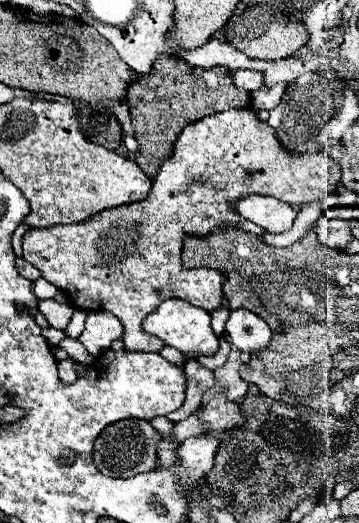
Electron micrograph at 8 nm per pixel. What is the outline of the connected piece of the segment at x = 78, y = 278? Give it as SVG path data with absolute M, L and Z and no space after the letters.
M226 110L212 116L206 116L198 122L188 124L176 144L174 154L166 160L152 184L152 190L146 200L124 204L114 210L102 210L84 222L68 224L68 226L48 226L48 228L32 228L22 238L24 260L36 266L42 272L42 278L54 284L60 292L64 292L78 310L106 310L112 312L124 324L124 344L126 350L138 352L160 352L164 342L156 336L142 332L142 318L152 314L164 300L180 298L206 312L214 312L222 306L222 284L224 276L212 270L212 276L206 276L204 270L186 270L180 262L182 242L186 234L208 234L214 232L220 224L234 224L245 232L257 236L265 233L263 228L252 222L242 220L236 212L232 212L230 202L246 196L248 192L256 194L282 194L284 202L292 208L300 208L310 202L320 202L328 194L334 194L342 176L340 164L330 156L330 152L314 152L314 154L294 154L288 152L280 140L276 138L276 130L262 122L254 110Z

